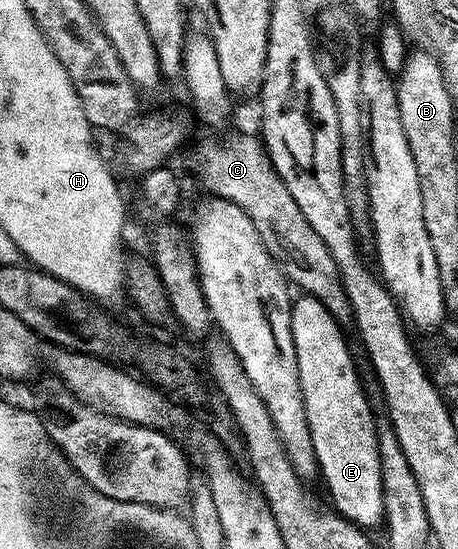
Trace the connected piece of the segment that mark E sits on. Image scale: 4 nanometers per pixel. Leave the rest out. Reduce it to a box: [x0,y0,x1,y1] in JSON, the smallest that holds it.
[291,295,384,531]

